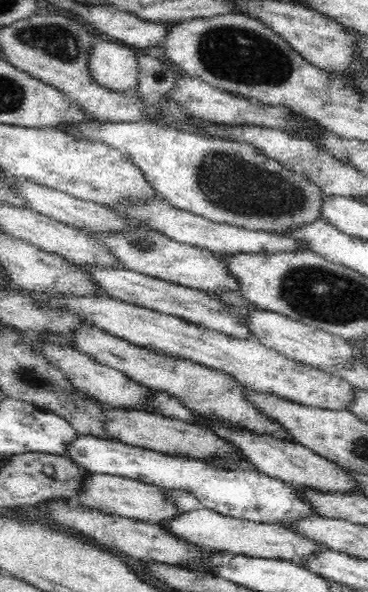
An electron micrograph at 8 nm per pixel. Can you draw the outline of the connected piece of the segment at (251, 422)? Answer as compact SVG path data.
M82 323L79 327L74 327L64 333L63 336L74 350L87 354L100 364L119 370L126 378L144 387L164 390L180 397L185 405L188 405L191 410L196 410L201 416L228 420L259 434L276 434L287 438L287 440L292 440L292 437L284 429L280 429L280 424L266 419L264 415L260 415L254 409L254 406L244 401L243 392L245 388L235 377L224 371L202 366L188 359L168 358L150 352L144 347L133 345L127 340L111 335L104 329L90 323Z

